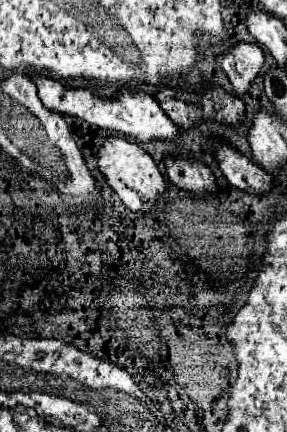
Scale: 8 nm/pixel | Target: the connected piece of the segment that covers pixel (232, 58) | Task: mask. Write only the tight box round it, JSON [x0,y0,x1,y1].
[217,42,265,96]

